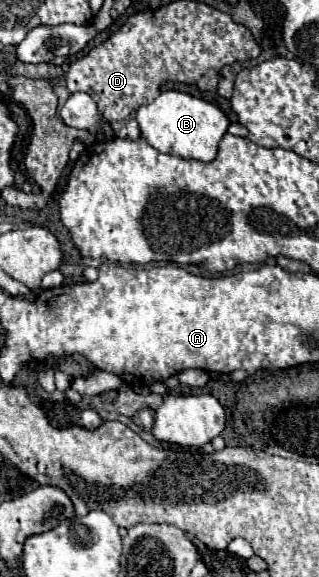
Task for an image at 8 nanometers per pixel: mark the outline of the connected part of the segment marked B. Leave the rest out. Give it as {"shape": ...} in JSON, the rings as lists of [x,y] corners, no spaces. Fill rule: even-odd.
{"shape":[[[179,90],[161,92],[151,104],[141,106],[135,118],[139,122],[141,134],[153,148],[165,154],[195,158],[201,162],[211,162],[217,156],[219,142],[229,128],[229,118],[223,114],[219,106]]]}

